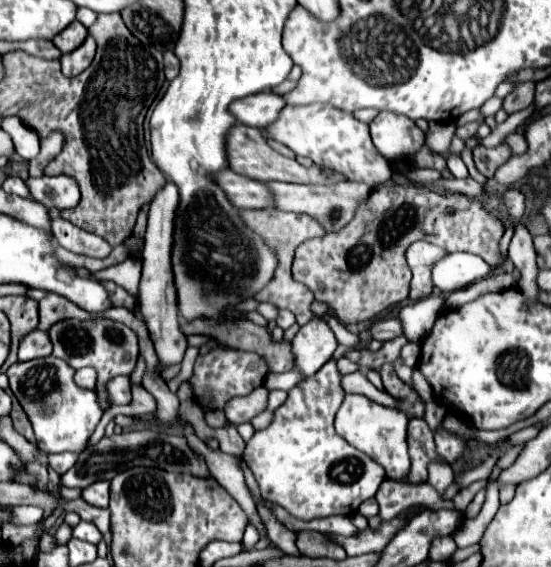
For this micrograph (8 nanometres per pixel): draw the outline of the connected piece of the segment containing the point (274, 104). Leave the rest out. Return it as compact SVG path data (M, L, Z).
M254 93L250 97L242 97L230 103L230 113L236 117L238 123L256 127L256 129L264 129L266 125L270 125L280 109L286 103L282 101L280 95L274 93Z

